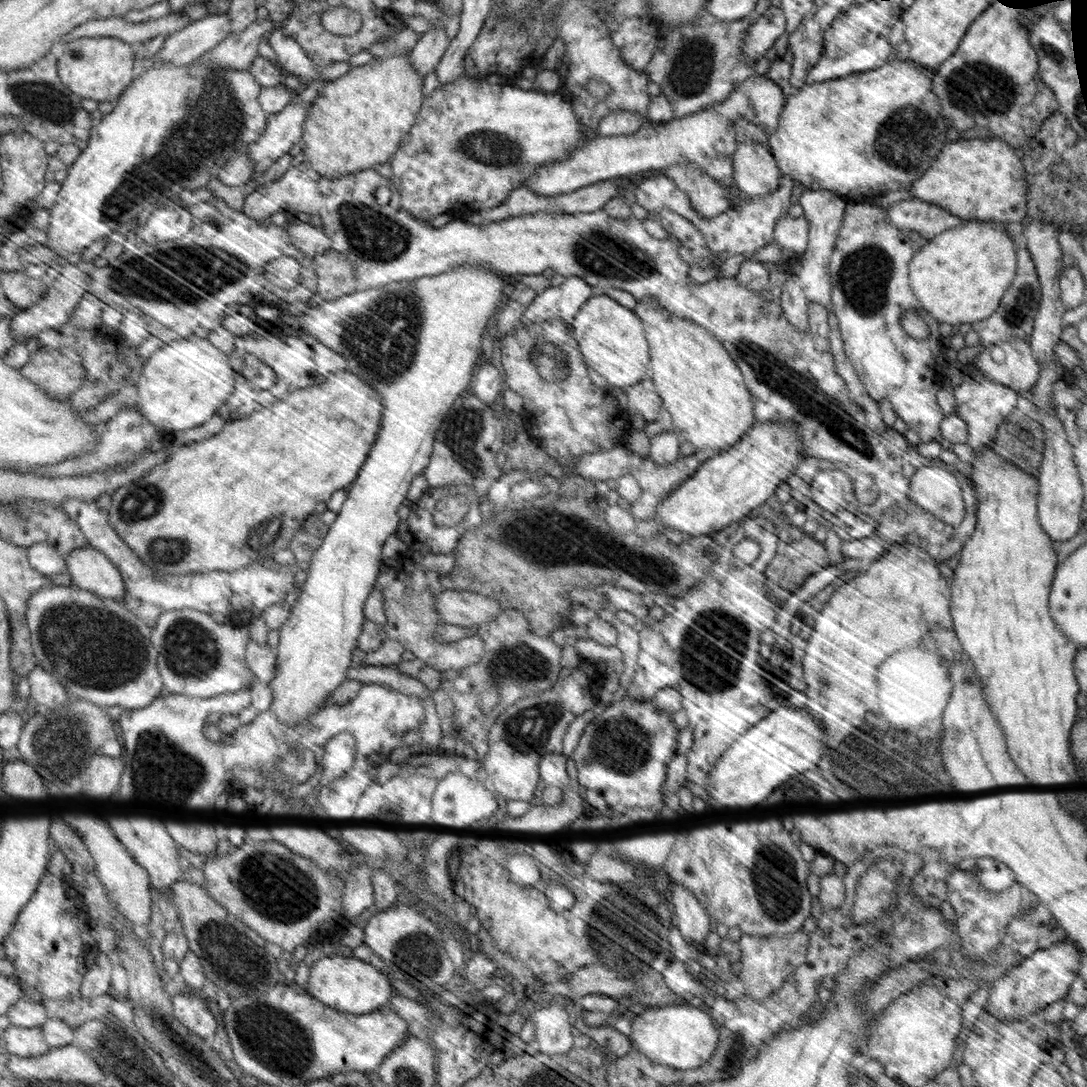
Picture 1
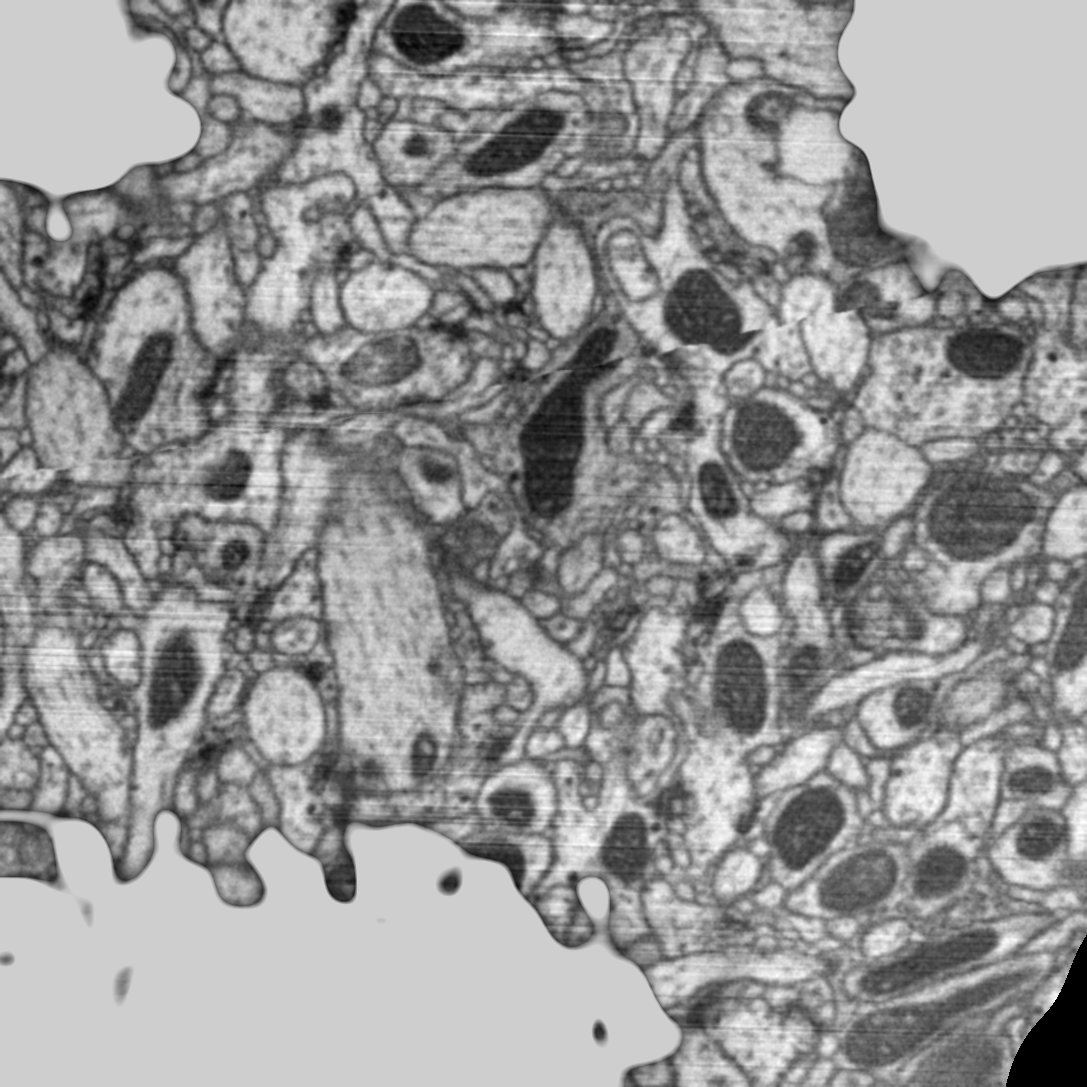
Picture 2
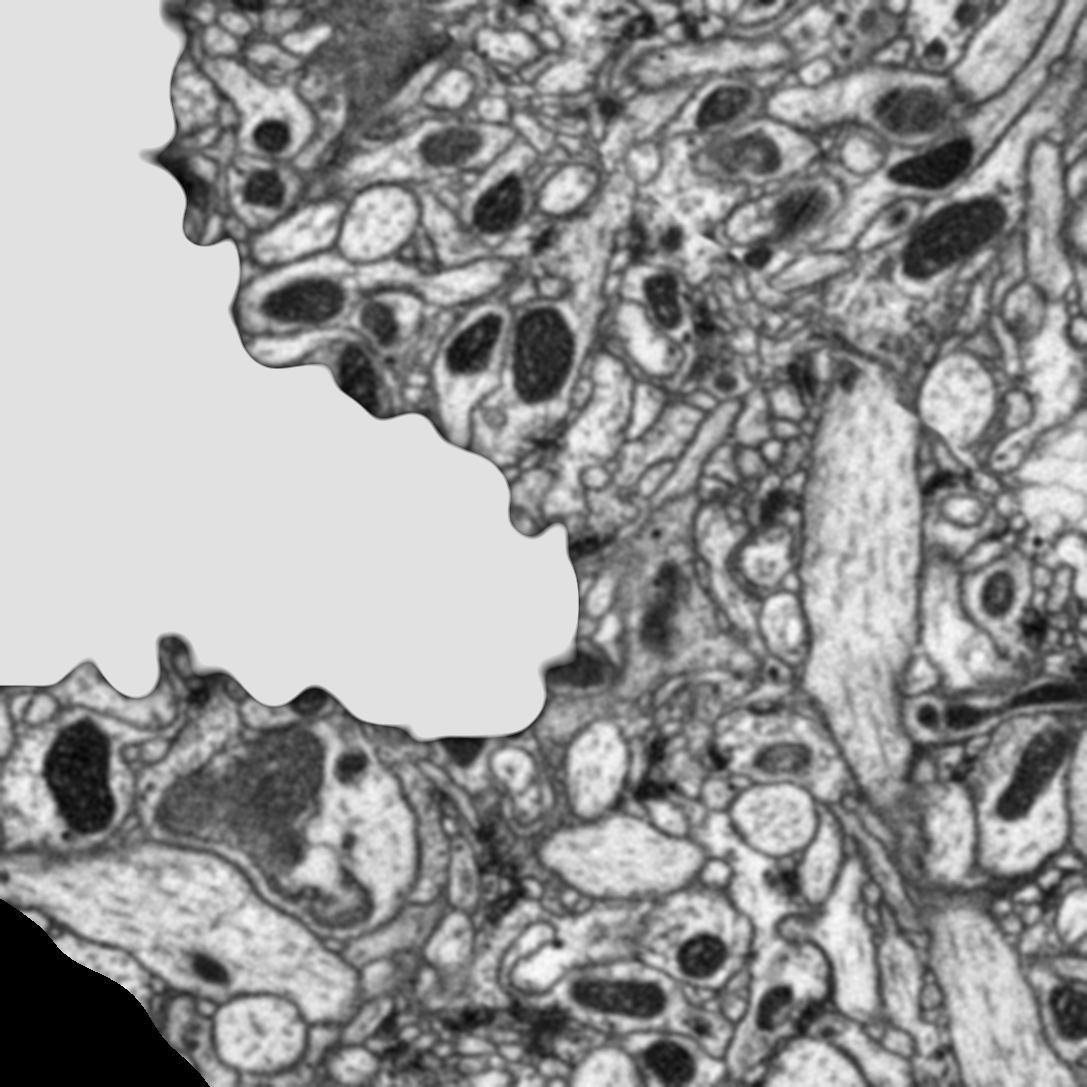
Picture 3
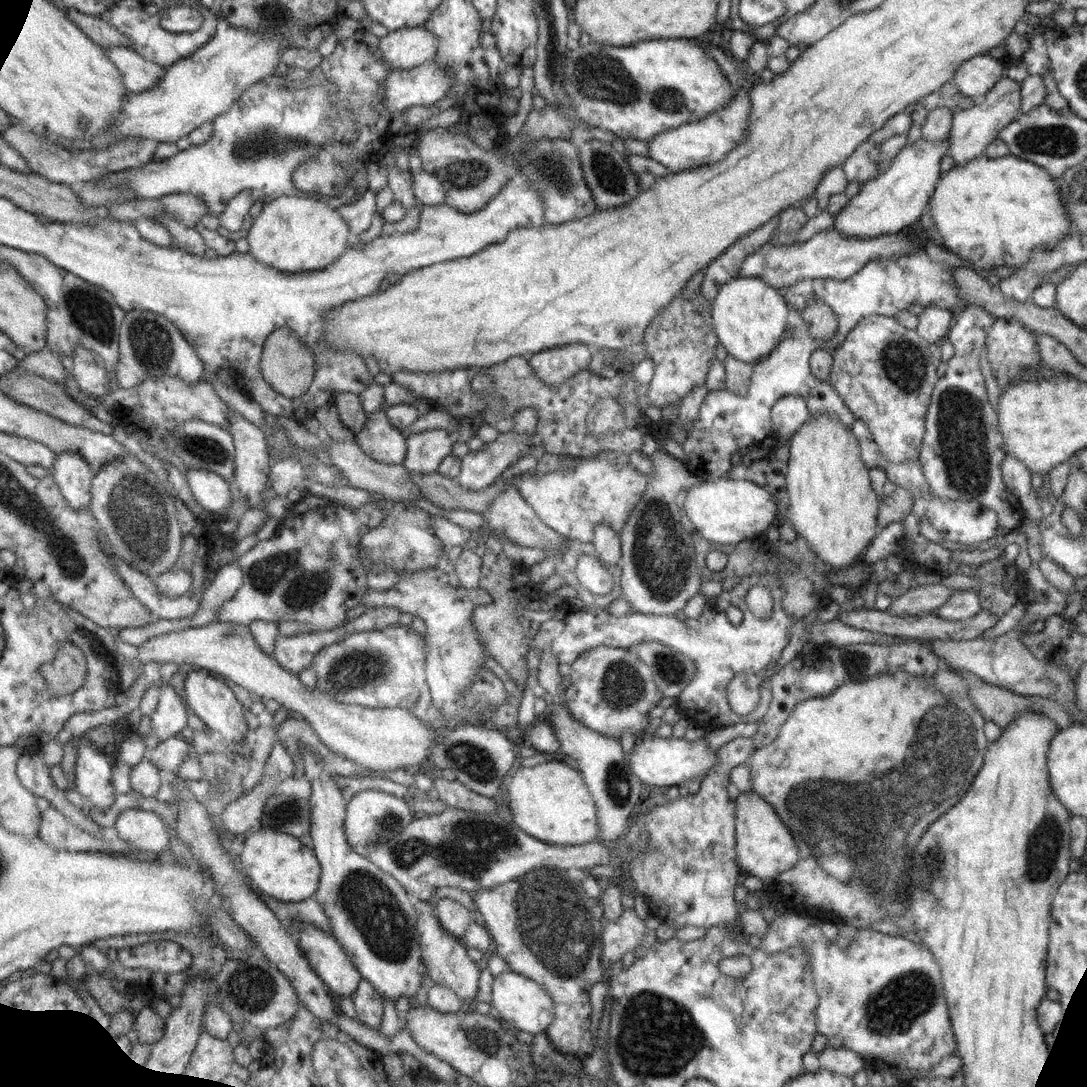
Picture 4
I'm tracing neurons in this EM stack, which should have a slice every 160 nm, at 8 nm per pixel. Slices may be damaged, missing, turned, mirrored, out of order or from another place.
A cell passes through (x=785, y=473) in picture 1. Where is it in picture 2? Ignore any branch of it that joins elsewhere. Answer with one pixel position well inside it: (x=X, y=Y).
(x=564, y=288)

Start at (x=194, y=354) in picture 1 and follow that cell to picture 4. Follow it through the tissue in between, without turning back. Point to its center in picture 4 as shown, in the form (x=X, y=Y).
(x=300, y=235)

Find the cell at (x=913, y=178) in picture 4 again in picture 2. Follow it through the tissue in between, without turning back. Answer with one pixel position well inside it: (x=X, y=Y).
(x=236, y=477)

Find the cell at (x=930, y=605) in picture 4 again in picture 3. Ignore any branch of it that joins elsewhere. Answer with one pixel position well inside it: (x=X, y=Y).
(x=462, y=892)

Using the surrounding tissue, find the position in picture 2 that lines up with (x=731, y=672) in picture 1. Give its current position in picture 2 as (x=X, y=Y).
(x=722, y=309)

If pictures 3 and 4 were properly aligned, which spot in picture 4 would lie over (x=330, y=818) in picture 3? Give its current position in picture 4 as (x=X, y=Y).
(x=865, y=753)

